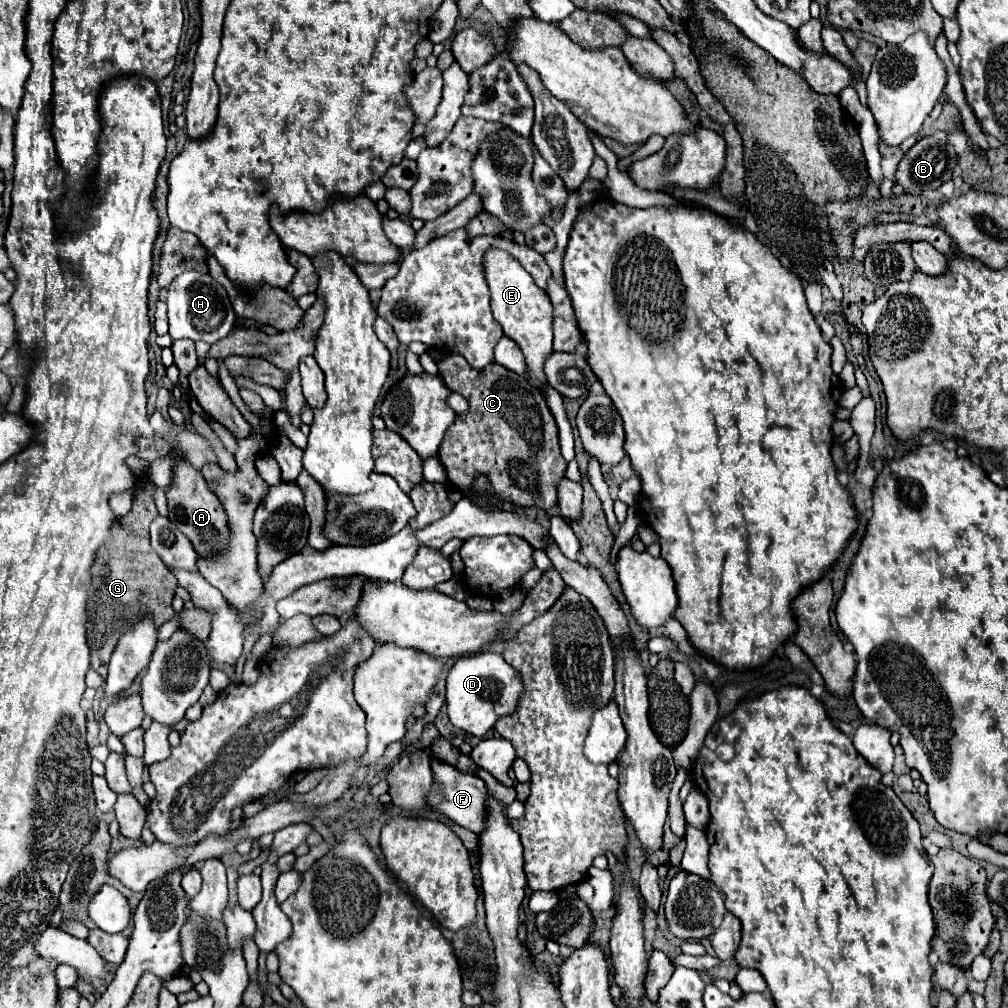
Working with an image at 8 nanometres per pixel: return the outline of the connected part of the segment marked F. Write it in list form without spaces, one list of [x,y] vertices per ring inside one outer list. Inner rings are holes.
[[[433,760],[431,768],[433,768],[435,782],[431,784],[431,790],[429,790],[429,798],[427,798],[429,806],[479,836],[485,830],[485,822],[487,822],[487,816],[489,816],[489,806],[485,802],[485,796],[487,796],[485,782],[477,776],[461,774],[455,768],[451,768],[451,766],[447,766],[439,760]]]

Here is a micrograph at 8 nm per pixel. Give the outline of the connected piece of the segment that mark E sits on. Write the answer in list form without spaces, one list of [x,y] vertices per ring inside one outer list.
[[[491,248],[485,254],[485,276],[491,290],[491,308],[495,320],[503,326],[505,336],[515,340],[525,356],[527,364],[527,380],[541,392],[547,384],[547,376],[543,370],[545,360],[553,354],[553,306],[549,302],[547,292],[541,292],[537,284],[533,284],[533,278],[503,250]]]

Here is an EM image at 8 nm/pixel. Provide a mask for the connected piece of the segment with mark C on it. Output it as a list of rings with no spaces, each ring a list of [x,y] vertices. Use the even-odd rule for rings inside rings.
[[[447,354],[437,364],[439,364],[439,374],[441,374],[445,386],[451,392],[461,394],[469,402],[469,410],[465,414],[455,416],[455,422],[445,432],[443,444],[439,448],[439,460],[445,466],[449,482],[455,484],[455,488],[459,492],[463,492],[465,498],[469,498],[475,476],[483,474],[489,478],[489,484],[493,490],[491,492],[493,500],[511,502],[521,508],[535,506],[541,510],[549,510],[549,508],[557,506],[557,486],[565,476],[567,462],[563,460],[563,456],[559,452],[555,418],[549,412],[545,400],[541,400],[541,396],[537,396],[537,392],[533,392],[533,388],[529,388],[529,382],[525,380],[525,376],[509,372],[507,368],[503,368],[501,364],[495,364],[495,362],[483,370],[475,370],[459,354]]]

